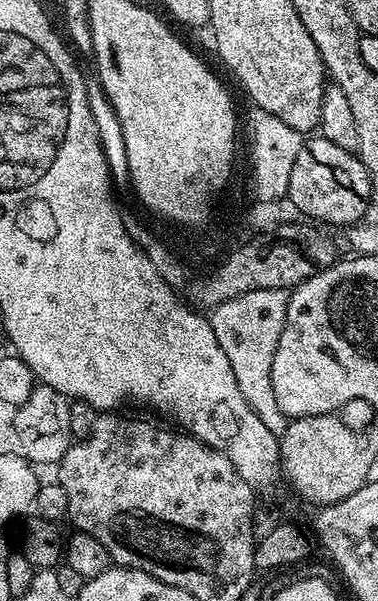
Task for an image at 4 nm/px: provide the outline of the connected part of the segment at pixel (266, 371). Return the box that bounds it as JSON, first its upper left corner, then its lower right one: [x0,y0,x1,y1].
[209,290,290,436]

